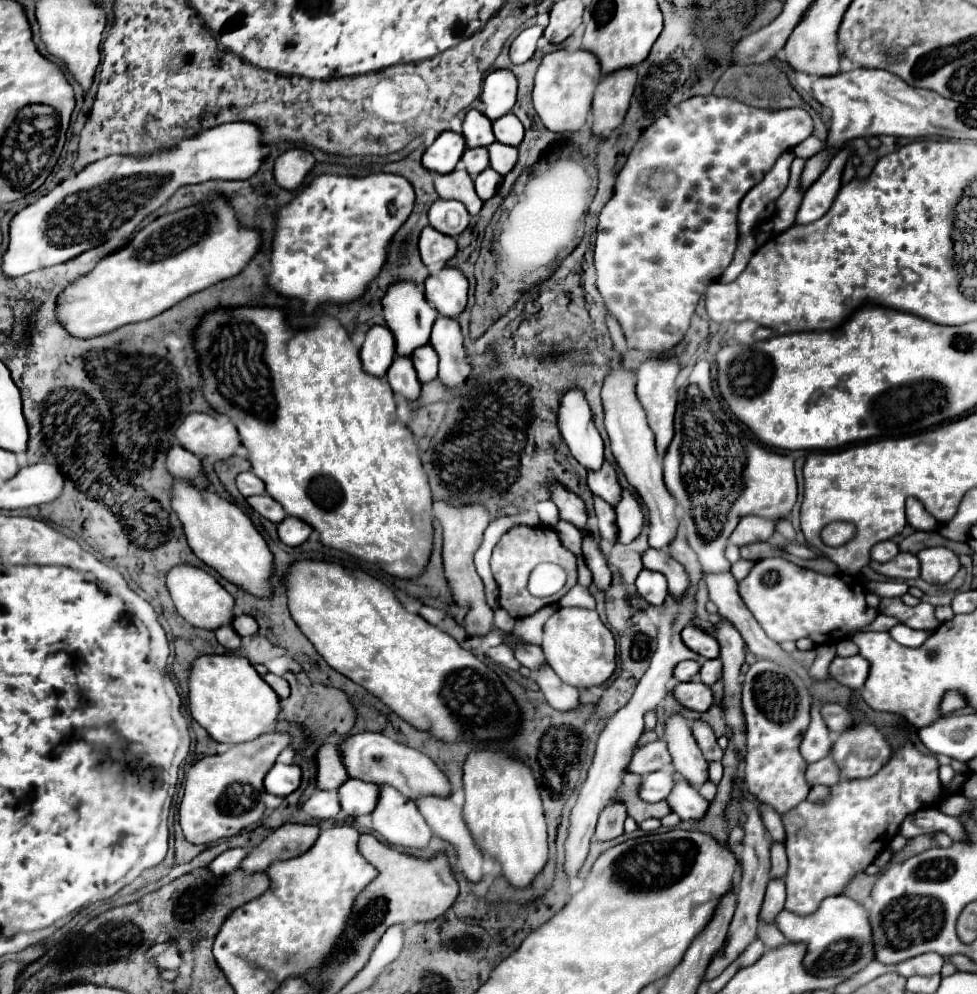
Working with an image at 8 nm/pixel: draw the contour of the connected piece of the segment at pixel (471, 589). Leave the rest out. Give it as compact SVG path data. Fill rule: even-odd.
M443 501L433 503L433 515L443 525L443 563L445 563L445 577L451 585L453 597L459 607L463 607L463 605L471 607L463 625L465 625L467 633L483 637L493 627L493 609L485 603L483 581L479 579L479 575L475 571L473 553L481 545L483 531L491 523L491 515L487 515L487 509L483 507L483 503L469 503L467 507L451 507L451 503L443 503Z

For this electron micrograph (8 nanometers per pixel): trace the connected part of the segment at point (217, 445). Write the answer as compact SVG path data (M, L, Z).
M205 413L187 415L175 435L181 447L201 457L215 455L217 459L229 459L241 445L237 429L231 421L219 423Z

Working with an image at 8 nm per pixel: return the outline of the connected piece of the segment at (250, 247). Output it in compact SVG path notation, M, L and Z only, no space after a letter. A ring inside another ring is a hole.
M219 197L207 201L205 205L195 205L171 215L163 215L153 223L149 223L145 229L141 229L125 247L115 251L107 259L101 259L95 271L79 277L73 285L69 285L67 291L59 295L57 317L73 337L81 339L115 331L117 327L127 323L139 323L151 319L167 311L169 307L177 305L185 297L203 291L205 287L217 281L237 275L255 255L257 247L259 247L259 233L253 229L239 227L233 209L227 203L223 203Z

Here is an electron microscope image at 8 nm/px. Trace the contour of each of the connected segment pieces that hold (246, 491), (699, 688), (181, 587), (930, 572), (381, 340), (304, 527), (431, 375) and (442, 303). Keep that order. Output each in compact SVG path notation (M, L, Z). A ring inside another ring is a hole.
M247 471L247 473L241 473L237 477L237 489L241 491L243 497L263 495L265 493L265 483L257 475L253 475L251 471Z
M689 681L689 683L679 683L673 689L673 697L687 709L691 711L707 711L709 705L713 703L713 693L707 685L701 681Z
M177 565L167 573L167 587L171 593L171 599L177 607L177 613L193 627L217 631L223 625L231 625L235 619L233 613L233 597L217 583L213 575L209 575L203 569L197 569L193 565Z
M929 547L917 553L921 579L927 583L949 583L959 571L959 557L947 547Z
M375 325L367 331L365 343L361 347L361 363L363 371L375 377L385 377L387 369L395 359L395 339L387 327Z
M287 517L285 521L279 523L279 539L287 547L299 547L299 545L303 545L309 539L311 533L313 533L313 529L305 521L295 519L295 517Z
M431 345L419 347L419 349L411 355L411 361L413 361L413 365L415 365L419 383L429 383L429 381L437 379L437 355L435 355L435 351L433 351Z
M443 267L437 275L425 281L425 297L437 309L439 315L457 319L467 305L467 279L461 271Z

